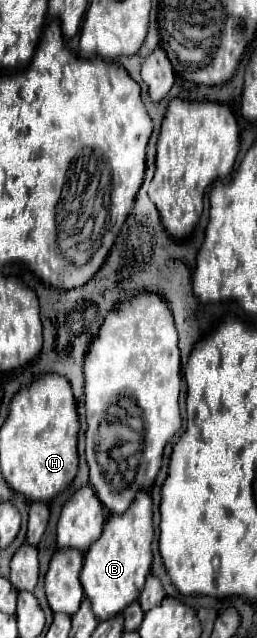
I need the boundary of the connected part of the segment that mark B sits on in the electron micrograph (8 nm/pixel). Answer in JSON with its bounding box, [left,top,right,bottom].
[81,493,153,621]

